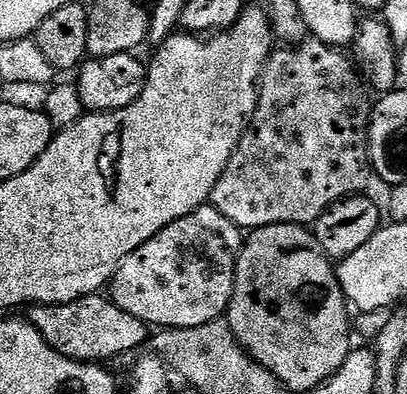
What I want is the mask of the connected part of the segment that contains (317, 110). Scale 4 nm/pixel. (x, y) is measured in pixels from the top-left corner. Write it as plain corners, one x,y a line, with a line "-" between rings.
315,40
292,44
287,48
280,49
277,49
272,57
268,59
268,63
264,65
264,76
260,80
260,95
256,101
254,116
249,120
242,140
238,144
238,148
234,148
234,156
230,156
230,164
226,164
222,176
218,176
218,184
214,184
212,197
210,199
210,204
214,209
222,212
222,216
226,216
226,220
230,220
244,232
260,230
263,226
311,227
320,219
322,212
326,212
326,208
333,206
339,198
349,198
351,194
359,194
369,189
367,187
368,174
370,178
368,126
372,122
372,107
374,102
373,99
368,99
368,94
370,95
369,87
366,85
363,77
358,73
353,59
349,55
348,59
344,55
347,53
327,46
325,42

